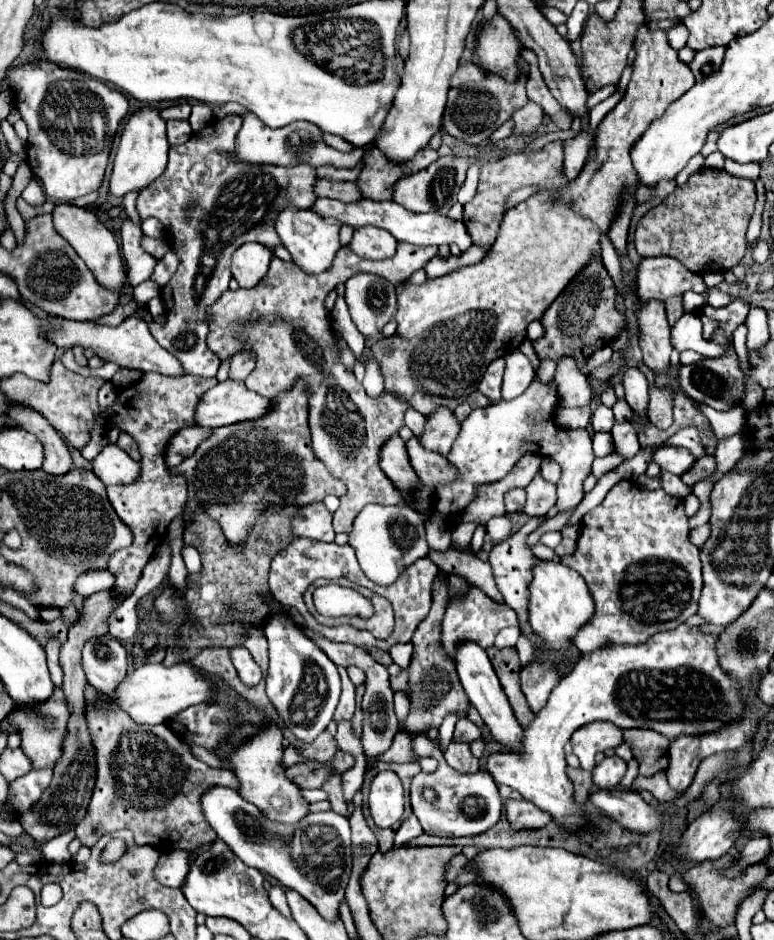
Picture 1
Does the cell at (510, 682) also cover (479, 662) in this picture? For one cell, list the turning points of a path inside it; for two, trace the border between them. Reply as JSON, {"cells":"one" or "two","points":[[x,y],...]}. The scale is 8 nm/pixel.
{"cells":"two","points":[[486,650],[497,673],[497,678],[499,678],[501,686],[511,703],[511,708],[518,718],[520,725],[524,727]]}

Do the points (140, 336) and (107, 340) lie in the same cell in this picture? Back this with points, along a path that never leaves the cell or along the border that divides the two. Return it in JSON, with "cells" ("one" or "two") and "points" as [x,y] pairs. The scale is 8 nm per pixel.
{"cells":"one","points":[[123,336]]}

